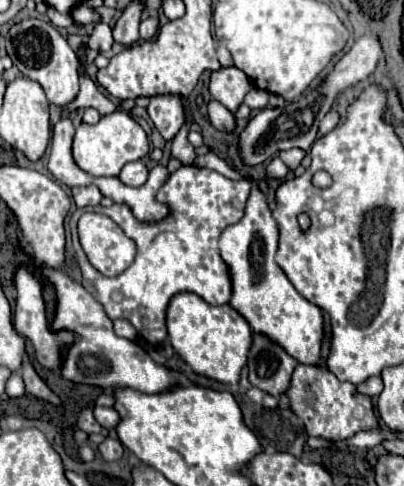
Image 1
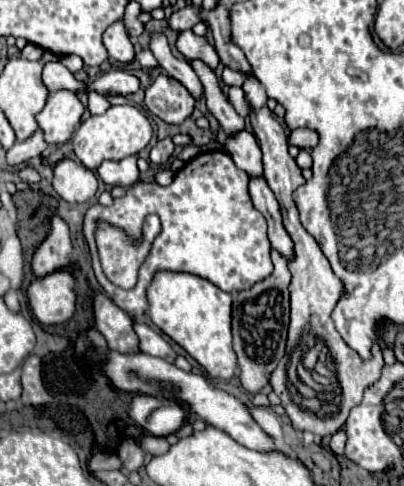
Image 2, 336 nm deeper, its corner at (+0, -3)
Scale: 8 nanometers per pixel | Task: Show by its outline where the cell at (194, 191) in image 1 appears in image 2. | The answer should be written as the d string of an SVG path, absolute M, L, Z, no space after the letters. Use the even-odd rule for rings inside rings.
M222 150L202 152L192 158L174 174L174 180L168 186L160 186L156 182L138 182L128 188L122 198L114 198L112 206L90 206L84 216L84 236L90 248L96 280L108 298L130 318L140 318L146 314L146 288L150 286L156 272L192 272L194 276L210 280L224 292L248 290L248 286L254 286L272 272L266 222L250 200L248 174L236 168L232 158ZM148 214L160 216L162 232L154 238L154 246L140 266L138 284L132 290L118 288L104 276L96 258L94 224L96 220L108 220L128 230L128 234L138 236L144 216Z

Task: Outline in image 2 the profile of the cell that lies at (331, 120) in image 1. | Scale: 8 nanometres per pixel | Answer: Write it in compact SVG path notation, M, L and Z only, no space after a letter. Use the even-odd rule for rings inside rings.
M296 128L296 130L292 130L292 134L288 136L288 142L294 144L294 146L298 146L298 148L310 150L310 148L314 148L314 146L318 144L318 138L320 138L320 136L316 134L316 130Z

